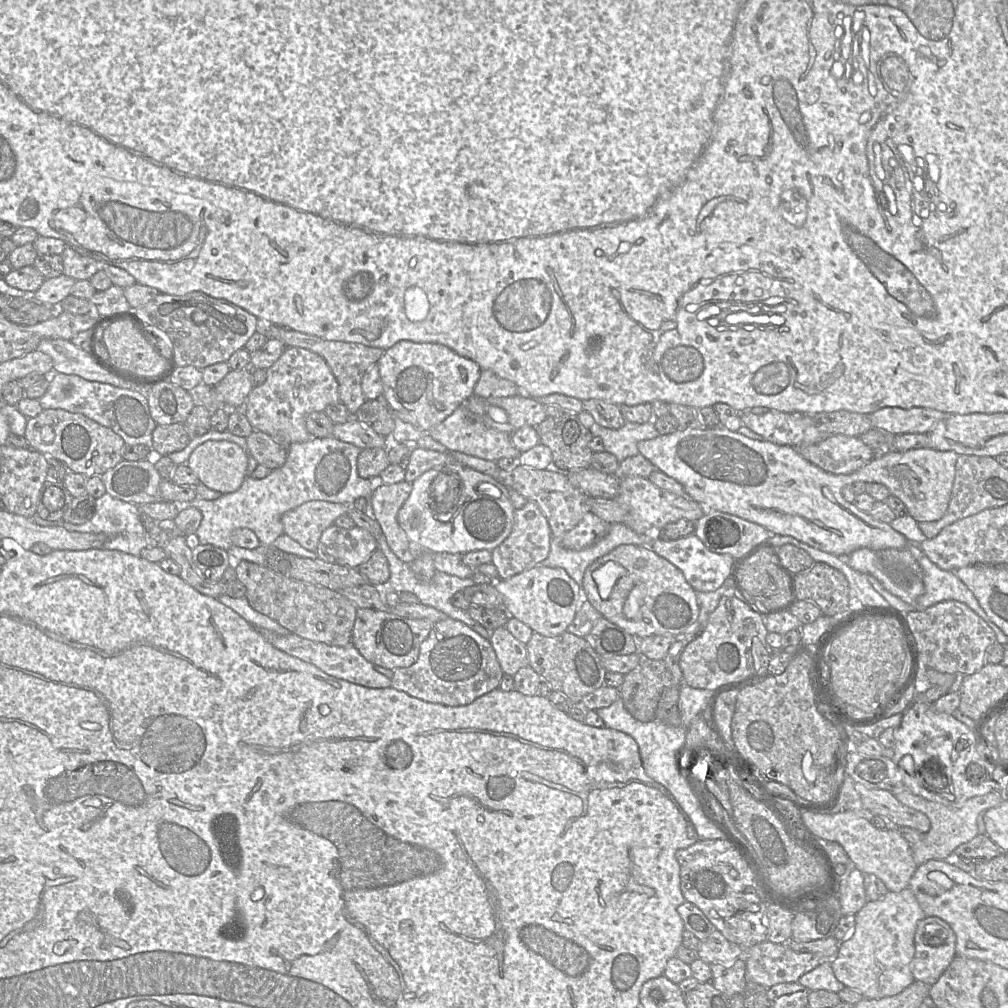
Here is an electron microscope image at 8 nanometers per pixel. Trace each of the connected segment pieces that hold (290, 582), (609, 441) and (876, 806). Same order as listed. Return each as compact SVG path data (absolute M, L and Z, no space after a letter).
M242 560L234 564L237 580L245 586L245 597L253 609L302 638L332 646L351 644L358 608L340 591L288 578L253 562Z
M652 421L647 423L625 422L618 429L600 426L596 422L590 428L593 436L602 438L605 451L615 455L619 462L639 453L638 443L659 435Z
M855 782L860 799L873 815L888 819L898 826L907 826L926 834L931 827L929 818L922 812L900 803L895 795L883 789L867 788Z

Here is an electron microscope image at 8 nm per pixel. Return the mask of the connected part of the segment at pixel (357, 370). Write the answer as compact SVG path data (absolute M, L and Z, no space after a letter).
M262 324L262 329L267 338L278 339L282 341L286 347L305 348L320 355L326 361L336 378L338 383L339 402L347 408L349 413L354 415L359 407L365 402L366 399L361 387L362 377L371 365L378 362L384 353L383 349L352 342L325 340L314 335L294 331L274 324Z

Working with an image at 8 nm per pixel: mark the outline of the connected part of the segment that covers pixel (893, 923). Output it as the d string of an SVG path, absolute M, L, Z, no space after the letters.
M909 887L899 891L888 891L882 898L867 902L855 915L855 927L849 937L840 942L840 948L831 963L835 977L845 987L863 995L865 999L881 999L894 996L912 984L911 961L915 954L914 936L917 923L926 915Z

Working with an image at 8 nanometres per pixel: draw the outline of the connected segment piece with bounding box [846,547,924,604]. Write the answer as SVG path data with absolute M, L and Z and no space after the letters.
M907 547L882 550L859 548L846 557L846 562L854 570L875 577L886 590L905 603L913 603L924 592L922 569Z

